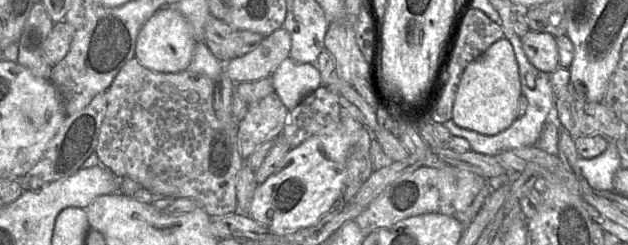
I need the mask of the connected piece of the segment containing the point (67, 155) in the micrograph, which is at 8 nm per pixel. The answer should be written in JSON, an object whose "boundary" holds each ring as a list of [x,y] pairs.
{"boundary":[[[107,93],[98,94],[84,109],[66,116],[60,129],[49,142],[37,164],[18,178],[24,190],[38,191],[48,184],[69,177],[83,167],[88,157],[96,152],[101,125],[107,111]]]}

